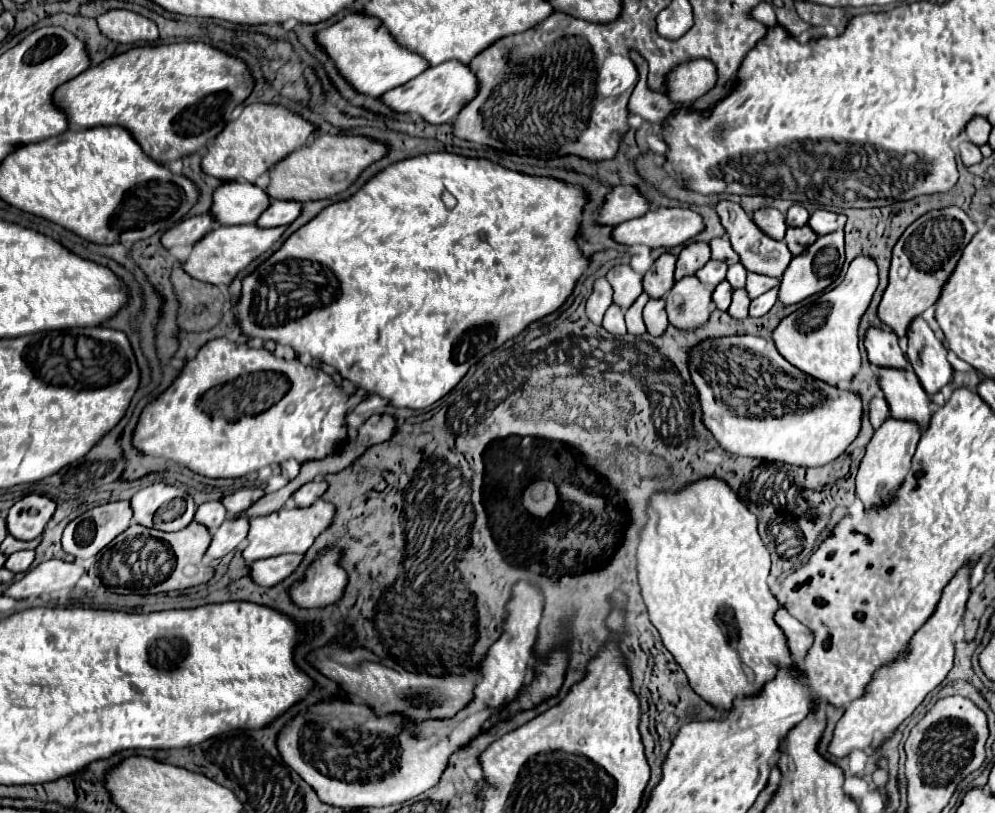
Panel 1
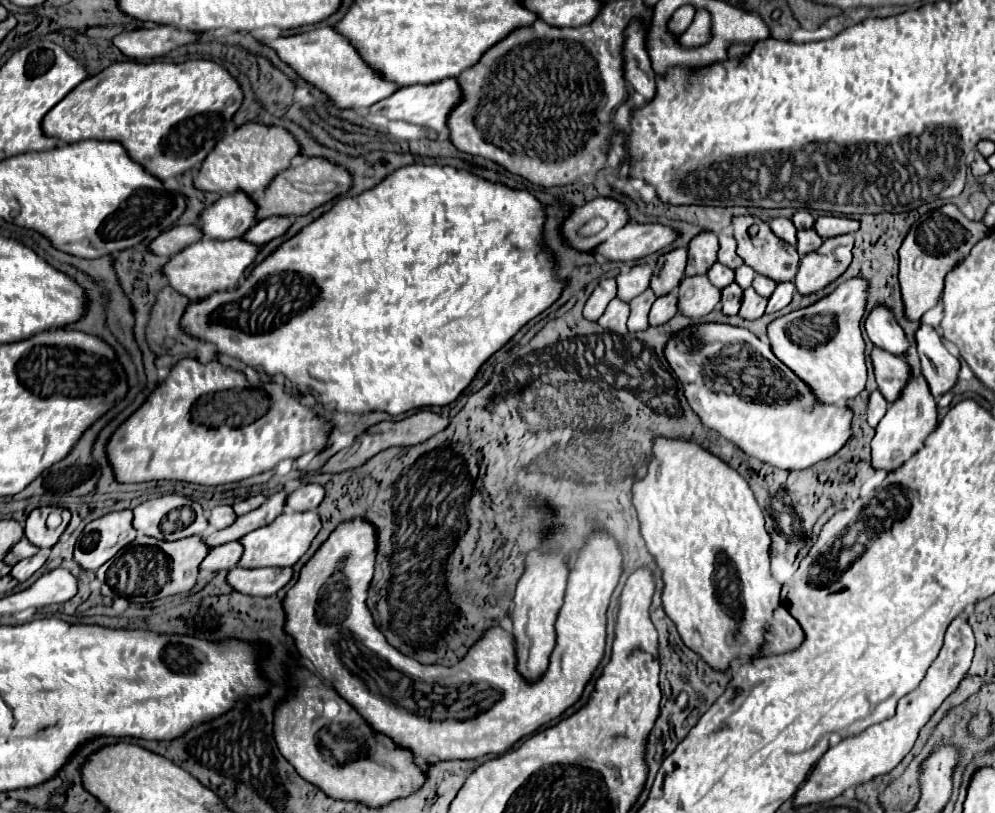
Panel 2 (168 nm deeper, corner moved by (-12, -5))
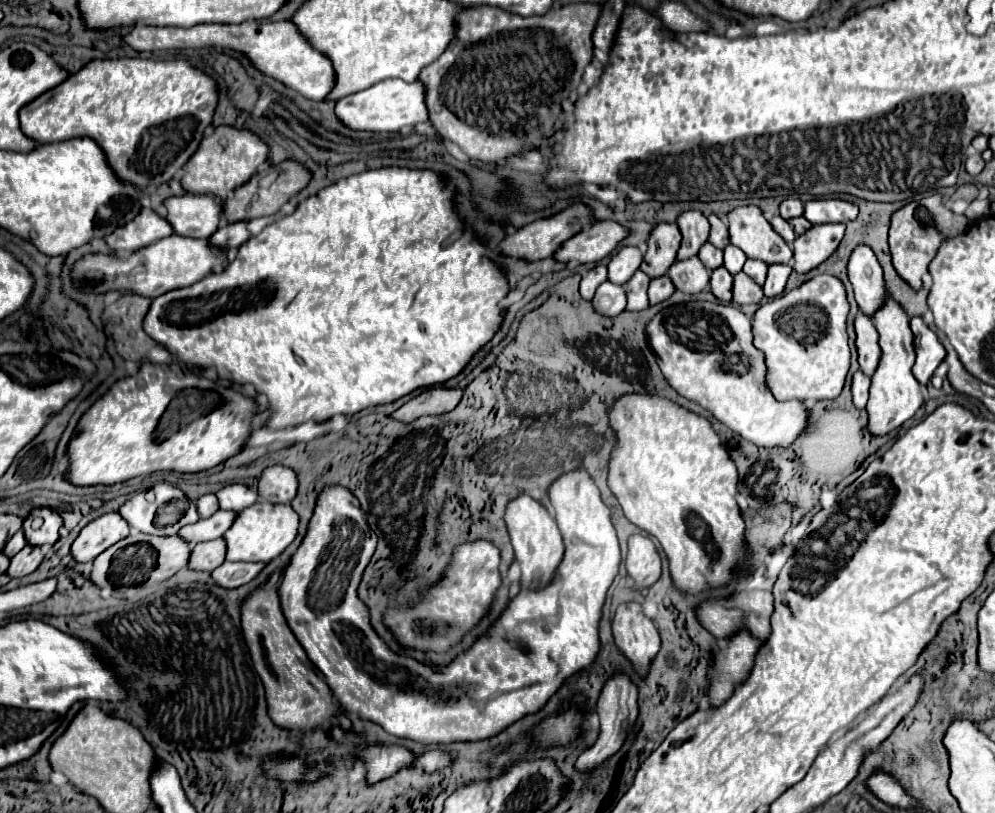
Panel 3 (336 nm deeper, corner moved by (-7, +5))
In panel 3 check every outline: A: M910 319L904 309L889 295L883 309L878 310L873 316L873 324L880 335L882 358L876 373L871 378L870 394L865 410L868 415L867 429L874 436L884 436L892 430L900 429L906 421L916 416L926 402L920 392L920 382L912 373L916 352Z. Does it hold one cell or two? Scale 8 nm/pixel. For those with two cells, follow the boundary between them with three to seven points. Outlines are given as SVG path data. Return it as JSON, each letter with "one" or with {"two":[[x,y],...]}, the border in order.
{"A":"one"}

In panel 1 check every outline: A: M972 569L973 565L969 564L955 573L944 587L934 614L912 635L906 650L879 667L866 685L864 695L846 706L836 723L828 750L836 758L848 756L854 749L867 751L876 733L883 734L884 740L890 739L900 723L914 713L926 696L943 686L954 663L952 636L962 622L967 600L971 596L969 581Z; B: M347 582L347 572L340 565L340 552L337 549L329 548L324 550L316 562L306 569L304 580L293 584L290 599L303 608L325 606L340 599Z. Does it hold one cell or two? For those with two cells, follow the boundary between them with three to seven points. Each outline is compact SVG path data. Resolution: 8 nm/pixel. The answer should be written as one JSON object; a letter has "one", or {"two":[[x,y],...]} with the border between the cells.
{"A":"one","B":"one"}

